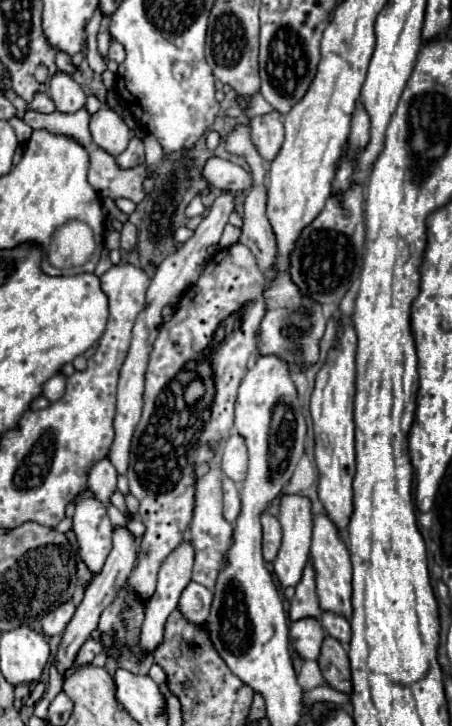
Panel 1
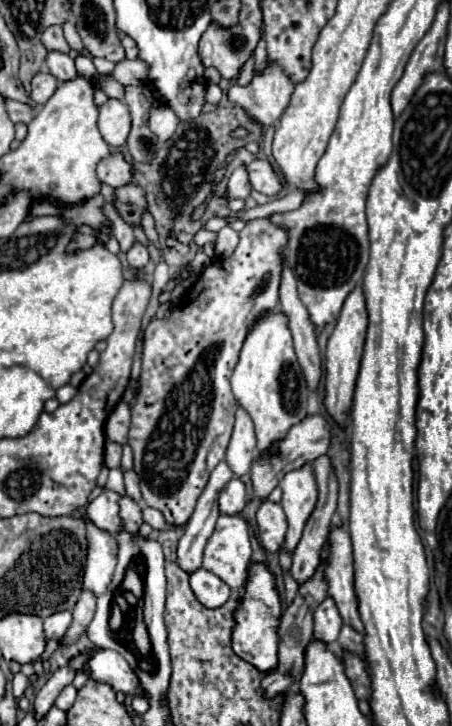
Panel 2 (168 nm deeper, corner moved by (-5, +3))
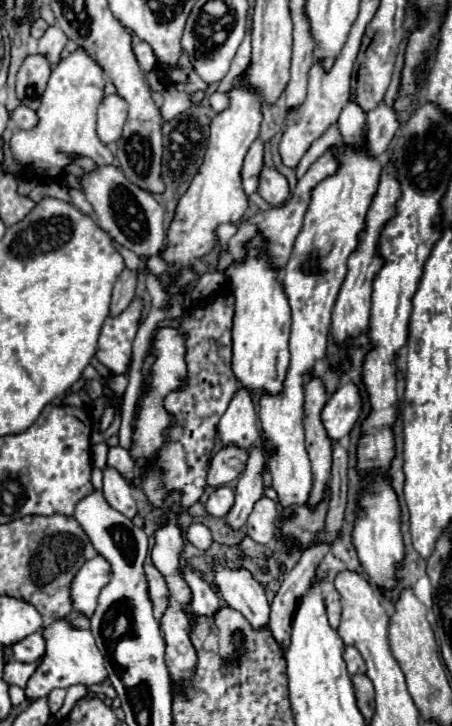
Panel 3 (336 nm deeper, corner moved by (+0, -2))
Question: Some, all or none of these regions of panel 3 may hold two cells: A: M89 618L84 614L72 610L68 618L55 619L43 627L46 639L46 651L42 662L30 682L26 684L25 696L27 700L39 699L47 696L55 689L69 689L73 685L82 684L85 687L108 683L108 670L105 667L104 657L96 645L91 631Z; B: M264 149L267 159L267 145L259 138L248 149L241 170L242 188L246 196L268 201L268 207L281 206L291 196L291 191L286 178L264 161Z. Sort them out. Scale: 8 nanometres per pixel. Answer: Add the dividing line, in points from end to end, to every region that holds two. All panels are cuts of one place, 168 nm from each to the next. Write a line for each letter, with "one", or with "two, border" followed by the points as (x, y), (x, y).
A: two, border (66, 618), (75, 628), (86, 628), (88, 630)
B: two, border (267, 164), (260, 170), (256, 195)

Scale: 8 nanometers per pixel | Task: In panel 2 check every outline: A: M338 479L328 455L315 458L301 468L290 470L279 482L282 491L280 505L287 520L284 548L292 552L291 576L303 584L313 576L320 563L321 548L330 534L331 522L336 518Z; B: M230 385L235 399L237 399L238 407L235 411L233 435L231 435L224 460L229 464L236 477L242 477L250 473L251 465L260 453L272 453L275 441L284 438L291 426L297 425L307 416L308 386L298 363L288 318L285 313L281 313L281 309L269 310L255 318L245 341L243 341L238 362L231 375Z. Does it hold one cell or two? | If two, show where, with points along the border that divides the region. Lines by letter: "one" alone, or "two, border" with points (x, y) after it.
A: two, border (312, 463), (317, 499), (303, 526), (300, 540), (292, 551)
B: two, border (238, 407), (242, 408), (252, 419), (256, 447), (260, 452)

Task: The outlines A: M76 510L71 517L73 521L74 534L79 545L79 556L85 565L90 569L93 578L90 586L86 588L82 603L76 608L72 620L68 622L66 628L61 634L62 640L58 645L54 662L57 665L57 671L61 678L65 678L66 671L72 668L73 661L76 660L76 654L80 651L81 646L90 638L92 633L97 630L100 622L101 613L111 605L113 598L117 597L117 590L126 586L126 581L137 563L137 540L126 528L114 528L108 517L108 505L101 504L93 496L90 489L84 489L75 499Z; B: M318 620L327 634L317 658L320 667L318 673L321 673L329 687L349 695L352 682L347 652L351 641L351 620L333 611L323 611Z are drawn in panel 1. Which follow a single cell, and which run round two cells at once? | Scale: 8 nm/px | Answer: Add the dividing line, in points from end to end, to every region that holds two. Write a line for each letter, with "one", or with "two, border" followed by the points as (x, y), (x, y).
A: two, border (113, 529), (111, 550), (105, 558), (103, 566), (98, 572), (93, 574)
B: two, border (327, 635), (333, 636), (347, 651)

